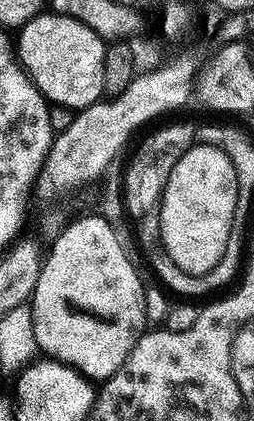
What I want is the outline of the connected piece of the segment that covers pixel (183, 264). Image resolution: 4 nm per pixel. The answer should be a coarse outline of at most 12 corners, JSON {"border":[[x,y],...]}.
{"border":[[196,144],[159,209],[182,274],[225,256],[238,195],[233,160]]}

